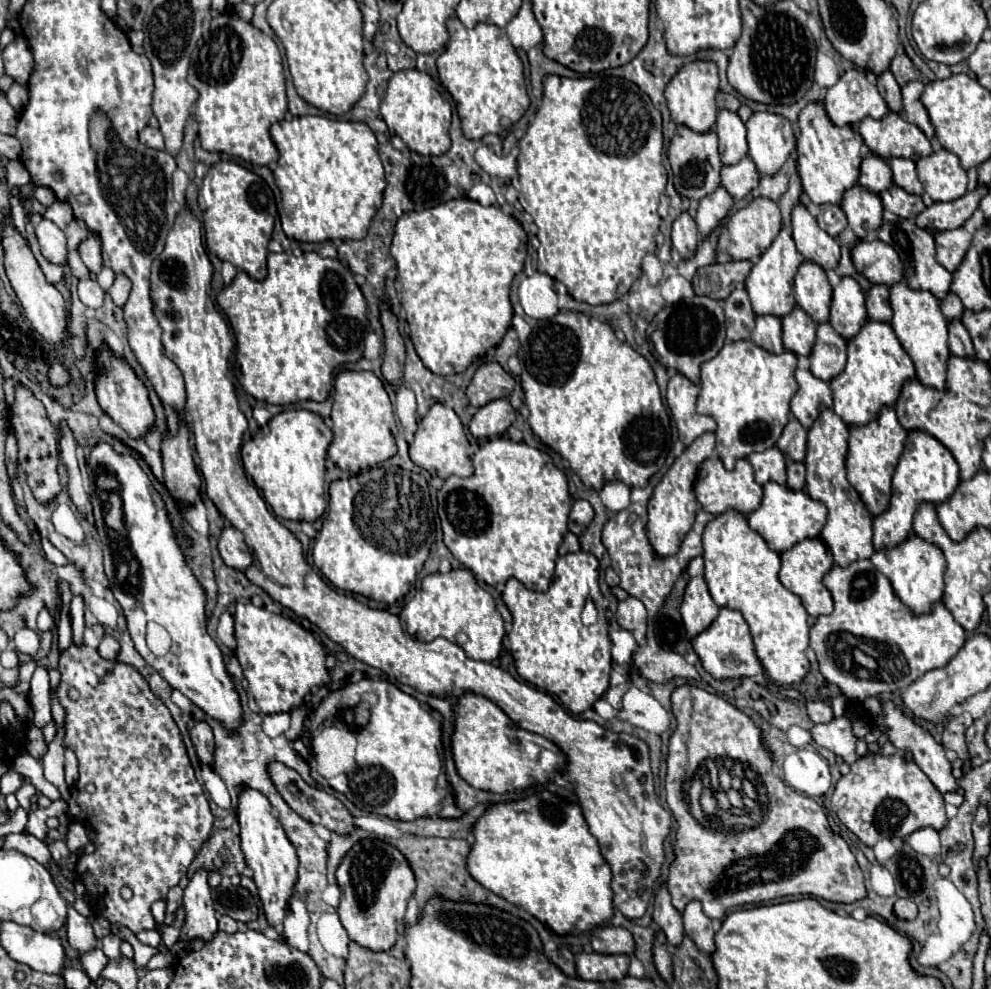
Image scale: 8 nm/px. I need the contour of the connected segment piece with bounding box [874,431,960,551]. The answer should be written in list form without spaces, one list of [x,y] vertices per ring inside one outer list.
[[[910,431],[906,439],[904,453],[900,457],[900,463],[896,467],[894,479],[892,479],[892,499],[886,513],[878,515],[874,519],[874,549],[890,549],[900,545],[908,535],[912,533],[912,519],[916,509],[922,503],[944,503],[952,497],[954,489],[960,483],[958,475],[958,463],[952,457],[952,453],[932,435],[924,431]]]

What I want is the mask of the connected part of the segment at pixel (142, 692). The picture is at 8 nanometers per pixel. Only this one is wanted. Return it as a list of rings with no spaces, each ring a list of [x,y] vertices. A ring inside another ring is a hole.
[[[70,643],[68,649],[64,649],[60,653],[60,665],[58,665],[60,673],[62,673],[62,681],[60,681],[60,687],[58,687],[58,697],[60,697],[60,703],[66,707],[66,737],[64,737],[64,745],[68,749],[72,749],[78,757],[78,769],[80,769],[80,777],[76,781],[76,785],[72,787],[72,795],[68,799],[68,815],[70,815],[70,821],[76,821],[80,823],[86,833],[88,833],[88,841],[94,845],[94,853],[92,855],[84,855],[78,859],[76,863],[76,877],[78,881],[84,883],[88,895],[94,897],[94,903],[92,909],[94,913],[102,915],[104,919],[108,919],[108,923],[118,923],[118,925],[124,925],[128,927],[130,931],[142,931],[142,929],[156,929],[156,921],[150,913],[150,907],[154,901],[158,899],[166,899],[166,893],[170,887],[178,885],[178,881],[182,877],[186,877],[186,871],[192,863],[192,859],[196,857],[196,853],[202,849],[202,845],[210,839],[210,833],[212,833],[212,825],[214,825],[214,815],[210,811],[210,803],[208,799],[204,797],[204,789],[202,785],[196,781],[194,777],[194,769],[192,769],[192,763],[188,759],[188,751],[186,751],[186,745],[182,741],[182,735],[180,735],[180,729],[178,725],[174,723],[168,707],[150,691],[148,687],[148,681],[132,667],[132,665],[126,665],[122,661],[108,661],[108,659],[102,659],[98,655],[98,649],[94,647],[86,647],[86,645],[76,645],[76,643]],[[68,689],[76,689],[80,693],[80,697],[76,701],[68,699]],[[122,887],[128,887],[132,891],[132,897],[130,899],[124,899],[120,895]]]

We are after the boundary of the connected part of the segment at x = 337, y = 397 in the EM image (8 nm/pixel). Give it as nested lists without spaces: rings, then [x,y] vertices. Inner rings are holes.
[[[342,371],[334,381],[334,407],[332,407],[334,441],[328,447],[328,459],[348,473],[358,473],[374,467],[396,455],[394,441],[394,411],[382,381],[370,371]]]

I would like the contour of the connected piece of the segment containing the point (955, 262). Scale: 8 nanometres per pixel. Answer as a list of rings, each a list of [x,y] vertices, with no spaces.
[[[958,227],[954,231],[934,233],[934,239],[938,263],[946,267],[950,273],[954,273],[960,267],[960,261],[964,259],[964,253],[972,243],[972,235],[964,227]]]

